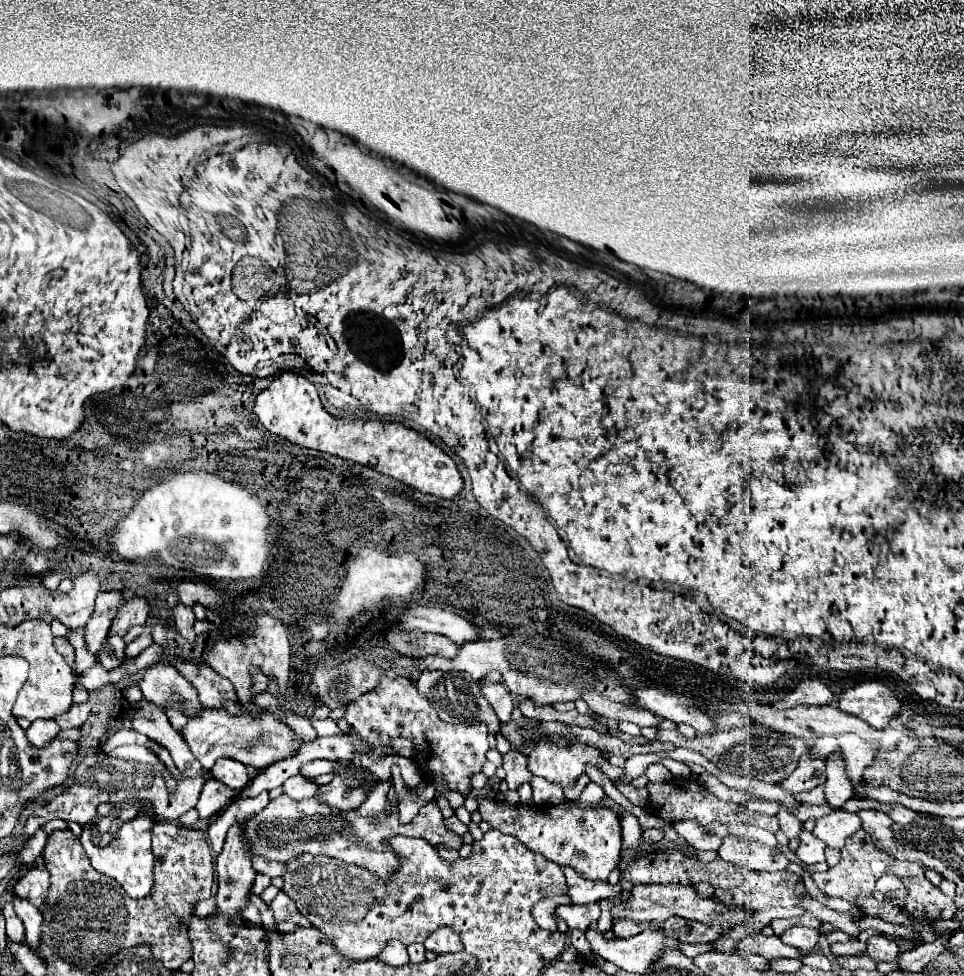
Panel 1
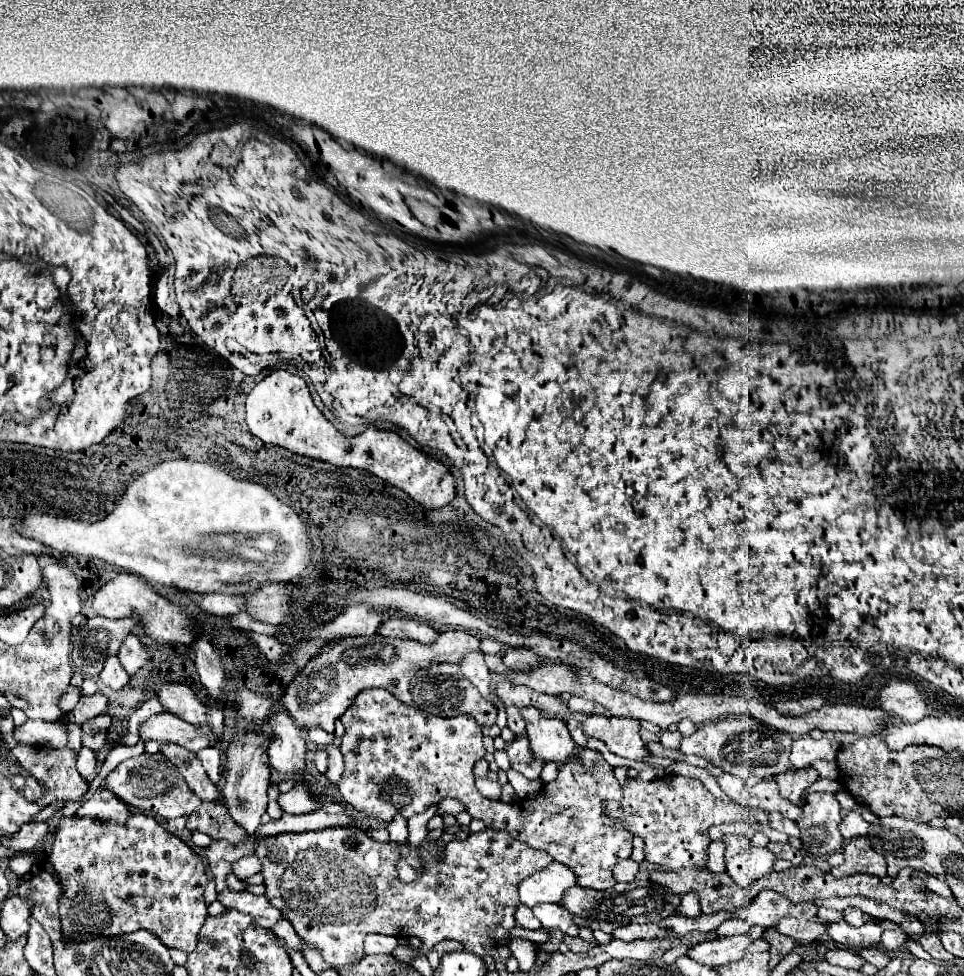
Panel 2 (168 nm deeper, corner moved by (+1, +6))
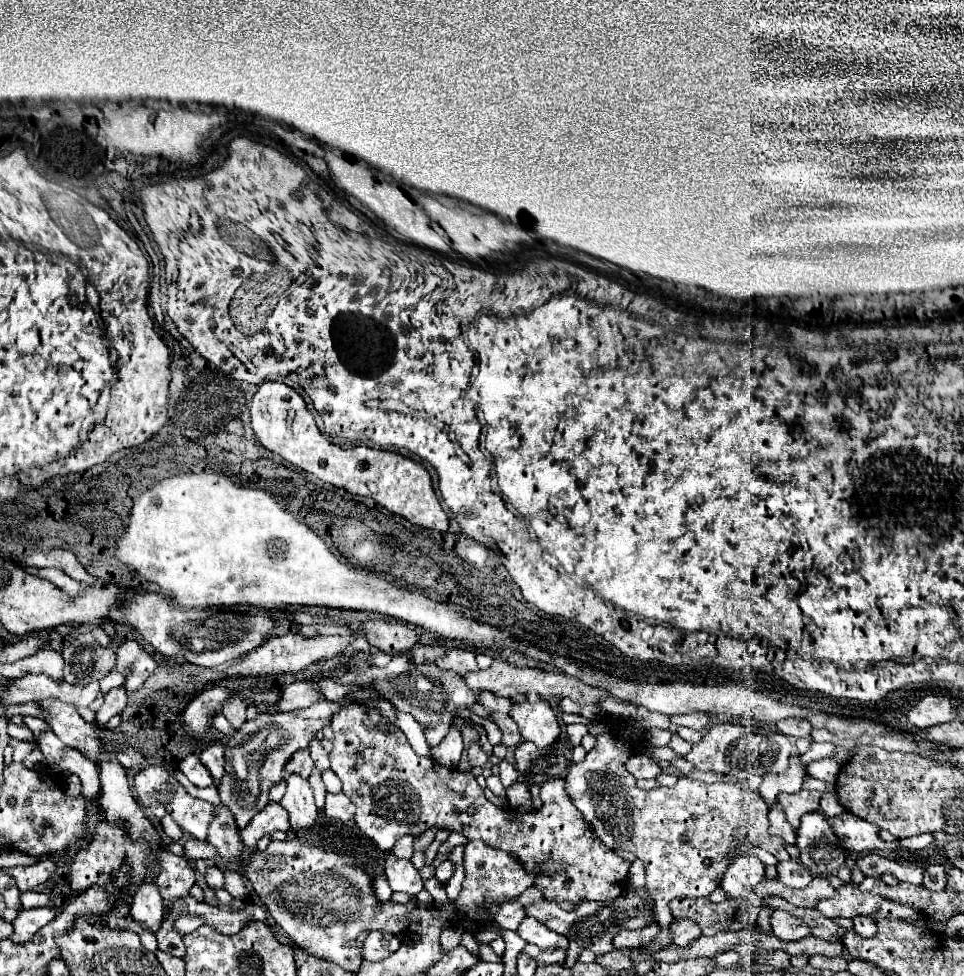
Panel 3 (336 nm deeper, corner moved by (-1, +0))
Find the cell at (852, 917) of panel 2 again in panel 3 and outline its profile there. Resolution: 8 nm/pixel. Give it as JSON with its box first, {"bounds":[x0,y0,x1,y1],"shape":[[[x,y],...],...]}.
{"bounds":[853,916,877,938],"shape":[[[855,916],[853,918],[853,930],[865,938],[871,938],[875,932],[877,932],[877,926],[875,926],[875,920],[869,918],[869,916]]]}

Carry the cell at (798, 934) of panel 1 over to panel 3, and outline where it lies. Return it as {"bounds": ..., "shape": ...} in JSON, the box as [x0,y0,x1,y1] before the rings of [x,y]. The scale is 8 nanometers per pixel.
{"bounds":[771,910,811,942],"shape":[[[777,910],[771,914],[771,930],[777,938],[781,940],[787,940],[787,942],[797,942],[797,940],[803,940],[807,936],[811,936],[811,928],[797,916],[789,914],[789,912],[783,912],[783,910]]]}

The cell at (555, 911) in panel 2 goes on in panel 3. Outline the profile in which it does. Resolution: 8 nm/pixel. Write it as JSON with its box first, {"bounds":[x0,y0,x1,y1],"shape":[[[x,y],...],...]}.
{"bounds":[517,918,567,950],"shape":[[[523,918],[519,928],[517,928],[517,934],[527,942],[527,944],[535,944],[539,946],[541,950],[547,950],[547,948],[567,948],[567,938],[545,928],[545,924],[541,924],[539,920],[533,920],[533,918]]]}

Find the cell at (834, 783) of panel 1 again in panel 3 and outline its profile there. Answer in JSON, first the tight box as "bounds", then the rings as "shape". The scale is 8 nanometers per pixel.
{"bounds":[797,812,845,874],"shape":[[[811,812],[801,818],[797,830],[797,848],[801,850],[799,862],[811,874],[833,874],[845,864],[845,854],[837,836],[821,812]]]}

